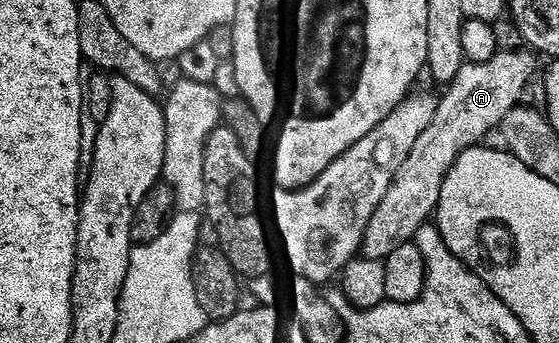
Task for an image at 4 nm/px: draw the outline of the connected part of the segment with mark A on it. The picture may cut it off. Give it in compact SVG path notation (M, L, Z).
M529 49L498 51L486 63L466 61L461 66L455 81L448 84L446 91L449 92L440 96L435 121L419 133L407 161L403 161L394 183L367 225L361 245L364 258L387 260L399 245L416 240L419 229L436 216L443 181L459 157L467 149L484 144L488 140L485 138L500 128L507 113L524 100L521 98L537 71L536 58L538 56Z

